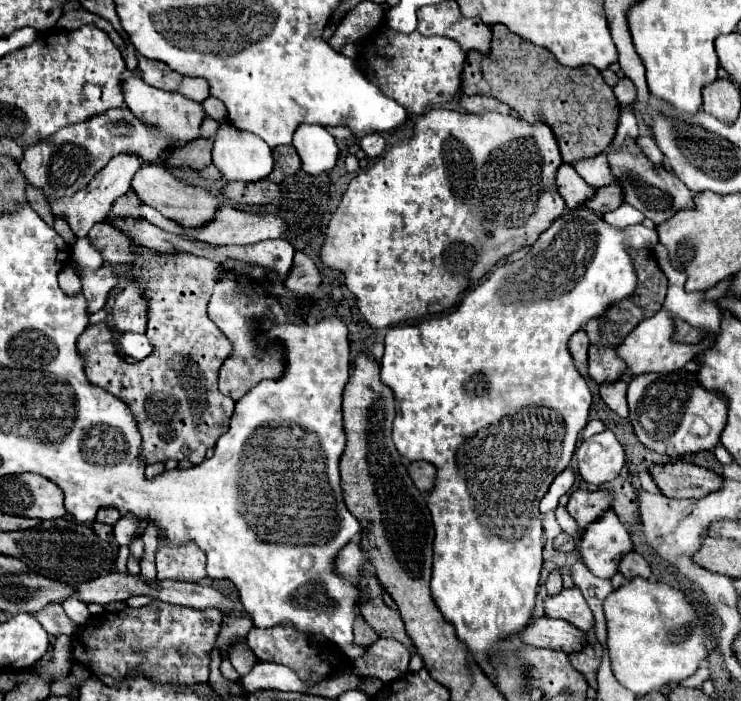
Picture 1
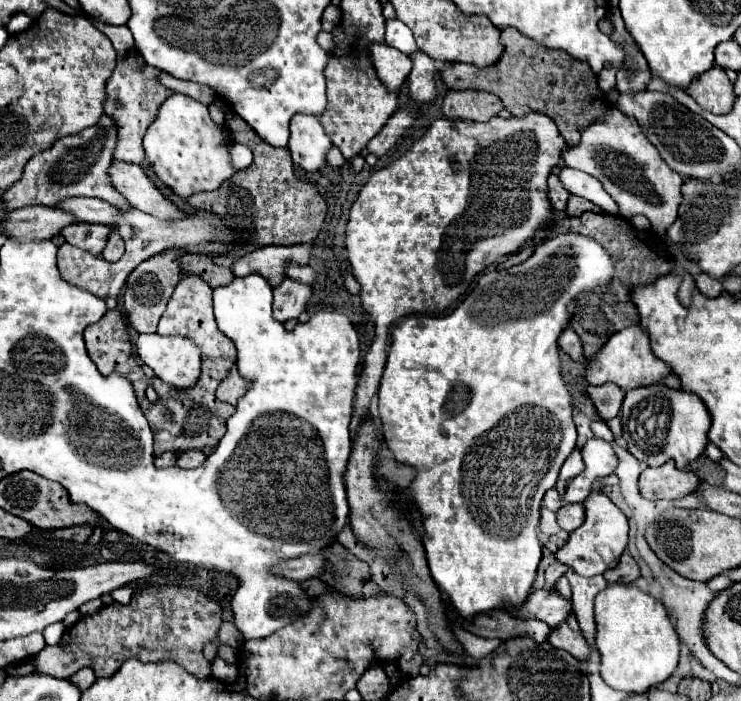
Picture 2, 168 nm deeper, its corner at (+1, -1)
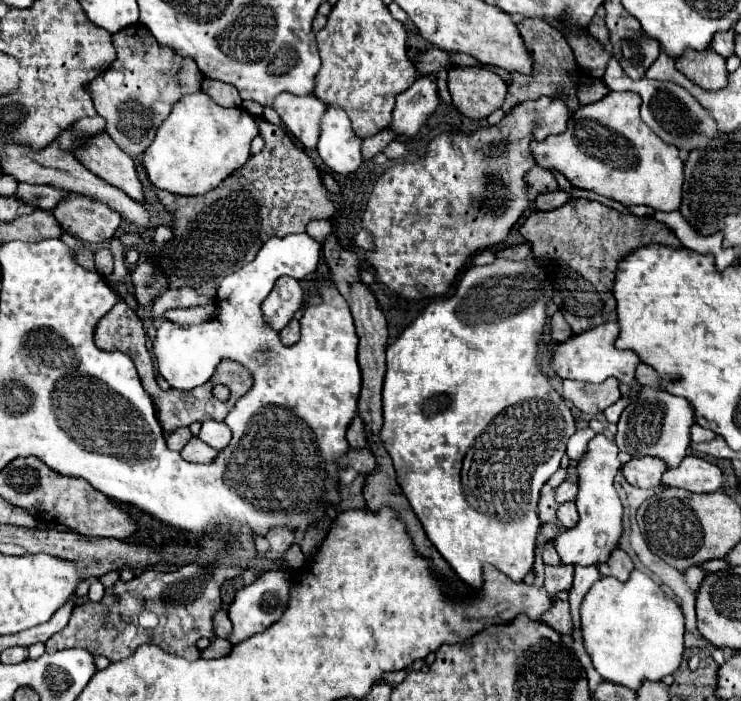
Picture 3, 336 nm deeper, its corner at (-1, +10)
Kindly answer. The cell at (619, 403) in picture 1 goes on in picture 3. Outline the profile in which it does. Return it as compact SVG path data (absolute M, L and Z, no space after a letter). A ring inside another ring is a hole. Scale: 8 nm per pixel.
M607 378L601 384L565 380L563 382L563 398L569 400L573 406L577 406L583 412L597 414L621 398L619 382L617 382L617 378Z

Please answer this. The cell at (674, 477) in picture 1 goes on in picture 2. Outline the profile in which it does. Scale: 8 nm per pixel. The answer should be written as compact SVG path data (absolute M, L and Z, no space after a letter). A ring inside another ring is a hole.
M673 461L661 467L647 467L639 475L639 491L645 499L681 499L695 491L699 479L693 471L679 471Z

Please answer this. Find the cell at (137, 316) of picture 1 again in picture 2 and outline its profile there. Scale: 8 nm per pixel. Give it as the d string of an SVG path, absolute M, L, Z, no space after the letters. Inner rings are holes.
M167 249L159 255L149 257L143 261L135 271L129 273L127 283L125 283L125 311L129 323L139 331L139 333L155 333L155 327L165 311L165 305L175 289L175 285L181 279L181 269L179 269L179 251L177 249Z

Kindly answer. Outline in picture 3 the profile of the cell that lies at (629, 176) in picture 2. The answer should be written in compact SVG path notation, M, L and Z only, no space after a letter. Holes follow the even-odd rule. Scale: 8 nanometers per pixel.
M609 92L599 102L581 106L571 114L567 130L557 136L547 136L545 142L533 142L531 150L539 166L561 172L573 186L591 190L595 194L613 198L625 206L643 204L655 210L673 212L681 204L681 186L683 186L683 162L675 146L665 144L655 136L653 130L639 118L641 98L633 92Z

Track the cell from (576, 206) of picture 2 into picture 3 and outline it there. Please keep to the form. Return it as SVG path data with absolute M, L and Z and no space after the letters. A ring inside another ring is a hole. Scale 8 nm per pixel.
M555 190L555 192L549 192L549 194L537 196L535 206L537 206L537 210L553 210L553 208L559 208L565 202L569 202L569 198L571 196L565 190Z

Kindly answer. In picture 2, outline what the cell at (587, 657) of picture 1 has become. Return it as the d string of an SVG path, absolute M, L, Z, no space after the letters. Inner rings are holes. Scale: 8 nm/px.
M569 615L559 627L551 629L549 641L551 641L553 647L565 649L567 653L571 653L571 655L573 655L575 659L579 659L579 661L585 661L587 655L589 655L587 641L585 641L583 635L581 635L581 629L579 629L579 625L577 625L575 615Z

